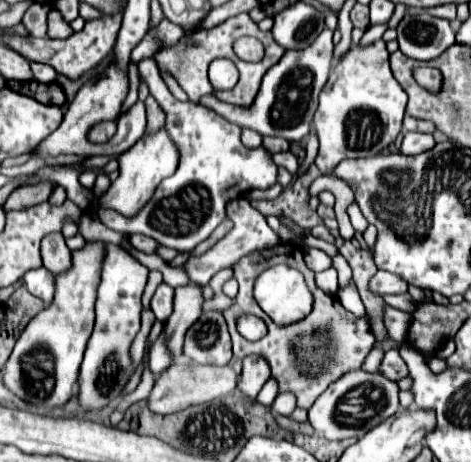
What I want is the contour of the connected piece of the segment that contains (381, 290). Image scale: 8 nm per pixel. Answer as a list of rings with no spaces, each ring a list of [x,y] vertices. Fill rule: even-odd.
[[[378,271],[372,281],[370,281],[370,289],[376,291],[378,295],[386,295],[386,293],[406,293],[408,291],[408,283],[398,277],[396,273],[390,271]]]

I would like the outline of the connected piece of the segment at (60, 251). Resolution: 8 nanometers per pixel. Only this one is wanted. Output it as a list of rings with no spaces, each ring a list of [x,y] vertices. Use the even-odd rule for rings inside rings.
[[[50,233],[42,239],[42,261],[54,275],[70,267],[70,249],[66,247],[62,233]]]

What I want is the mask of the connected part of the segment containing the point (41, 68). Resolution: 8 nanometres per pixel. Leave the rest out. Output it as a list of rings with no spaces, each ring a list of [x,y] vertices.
[[[30,63],[30,69],[32,69],[32,75],[36,81],[40,83],[52,83],[56,79],[56,71],[48,65],[42,65],[42,63]]]

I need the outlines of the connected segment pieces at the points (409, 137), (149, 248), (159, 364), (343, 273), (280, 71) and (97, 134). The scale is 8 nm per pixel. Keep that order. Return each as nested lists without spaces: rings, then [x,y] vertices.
[[[406,133],[400,151],[404,155],[418,155],[418,153],[424,153],[424,151],[432,149],[434,145],[436,143],[434,143],[432,135],[426,135],[426,133]]]
[[[132,235],[132,237],[130,237],[130,243],[132,243],[138,251],[144,251],[144,253],[156,253],[156,249],[160,247],[158,241],[154,241],[152,237],[146,237],[146,235]]]
[[[162,331],[150,349],[150,369],[154,375],[160,375],[162,371],[168,369],[168,365],[172,365],[172,355],[168,353],[164,341],[166,339],[164,339],[164,331]]]
[[[341,254],[332,258],[332,265],[338,272],[339,289],[345,288],[352,278],[352,270],[344,257]]]
[[[324,29],[318,35],[318,39],[312,45],[308,45],[306,49],[286,51],[284,57],[274,67],[270,67],[266,71],[262,85],[260,85],[260,91],[256,95],[256,101],[248,109],[220,103],[216,97],[204,97],[202,105],[214,109],[218,115],[222,115],[224,119],[228,119],[240,127],[248,127],[248,129],[258,131],[260,135],[282,137],[290,143],[300,141],[310,131],[312,117],[318,109],[318,95],[328,81],[328,75],[332,69],[332,49],[334,49],[332,31]]]
[[[100,121],[88,131],[88,141],[106,143],[114,133],[116,133],[116,123],[114,121]]]

